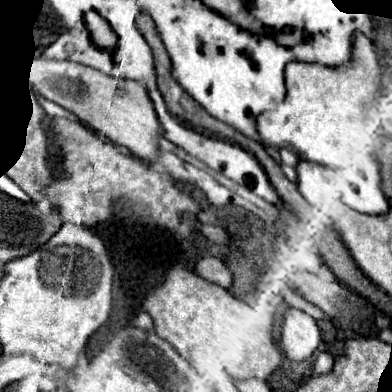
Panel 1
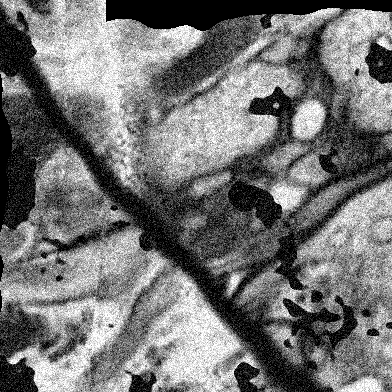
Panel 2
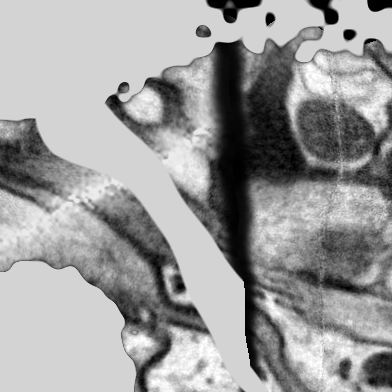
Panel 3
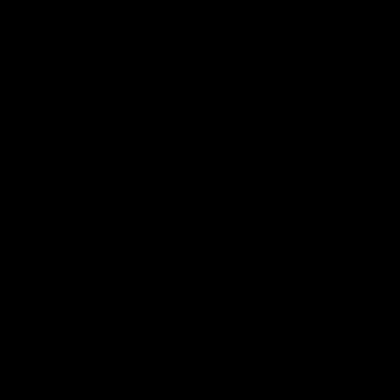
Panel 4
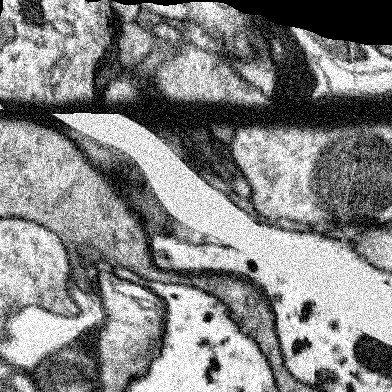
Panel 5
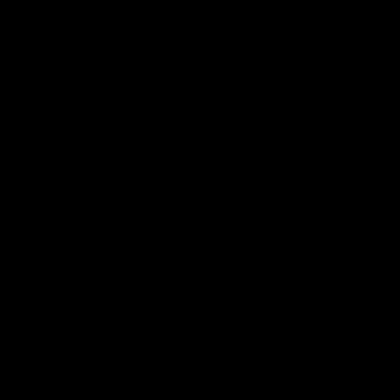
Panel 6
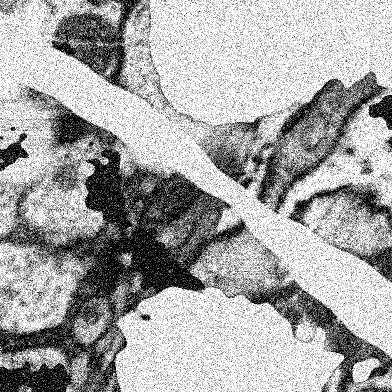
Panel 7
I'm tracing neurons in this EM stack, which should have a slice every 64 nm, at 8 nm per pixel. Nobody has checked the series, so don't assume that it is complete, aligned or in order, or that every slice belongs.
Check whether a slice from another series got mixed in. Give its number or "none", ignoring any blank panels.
none

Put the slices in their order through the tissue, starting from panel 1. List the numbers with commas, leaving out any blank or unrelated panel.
1, 2, 3, 5, 7

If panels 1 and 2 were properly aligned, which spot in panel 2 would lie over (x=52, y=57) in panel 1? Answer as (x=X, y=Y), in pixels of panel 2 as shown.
(x=27, y=300)

